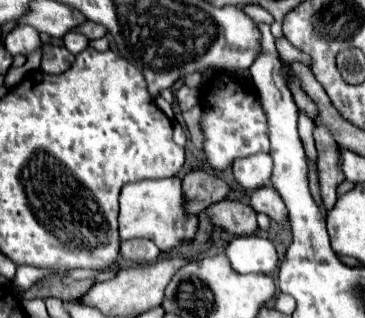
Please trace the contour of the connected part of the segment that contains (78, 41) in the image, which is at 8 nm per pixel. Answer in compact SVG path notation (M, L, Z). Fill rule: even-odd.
M68 32L62 38L62 42L64 42L64 48L70 50L72 54L80 54L88 46L88 40L82 34L78 34L78 32Z

